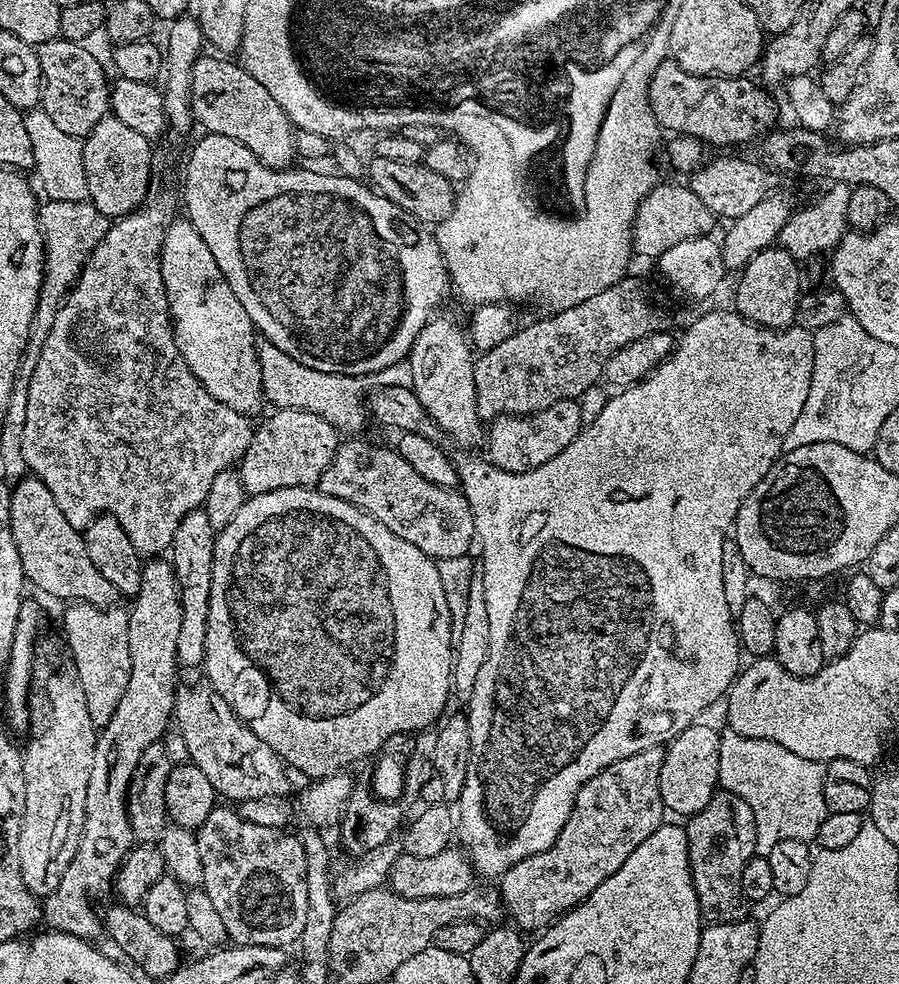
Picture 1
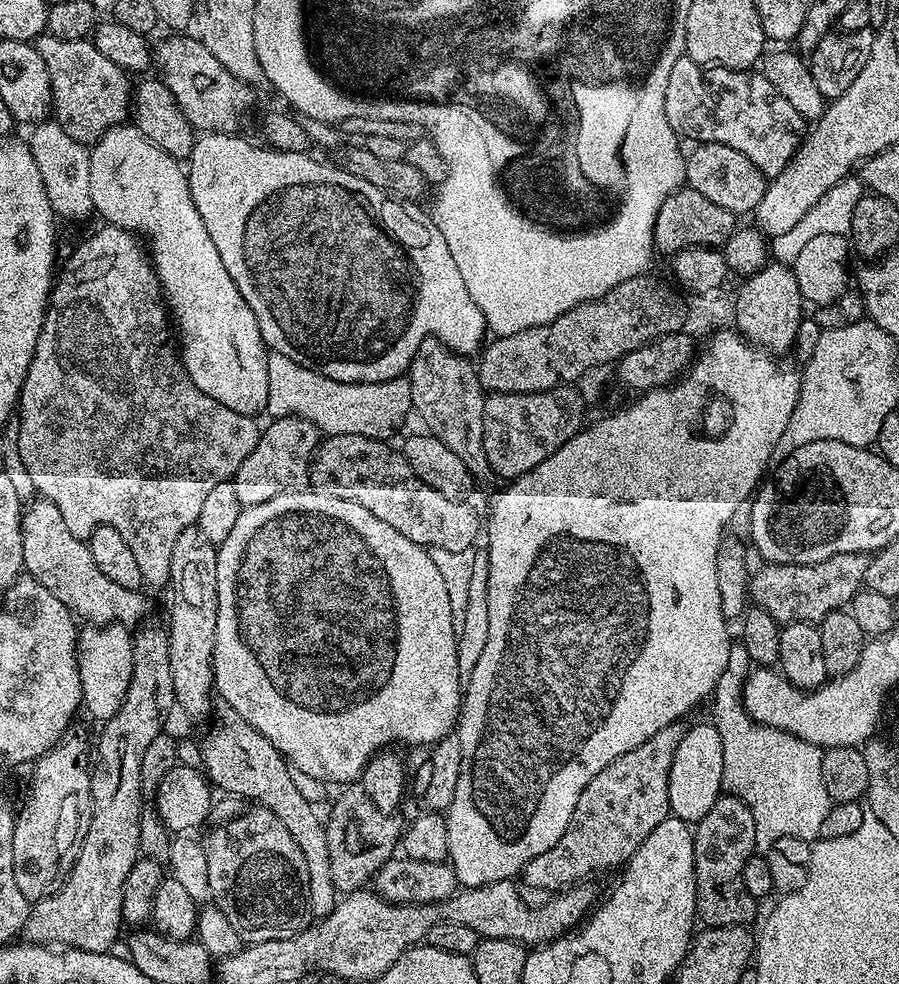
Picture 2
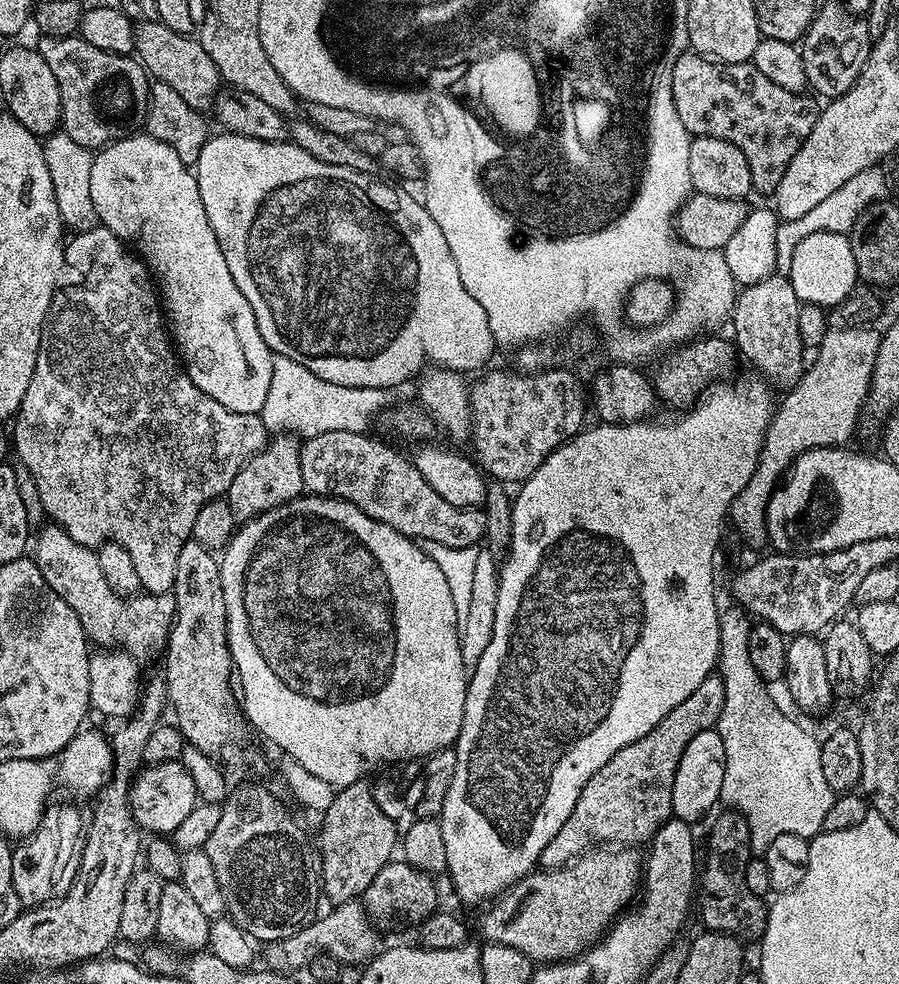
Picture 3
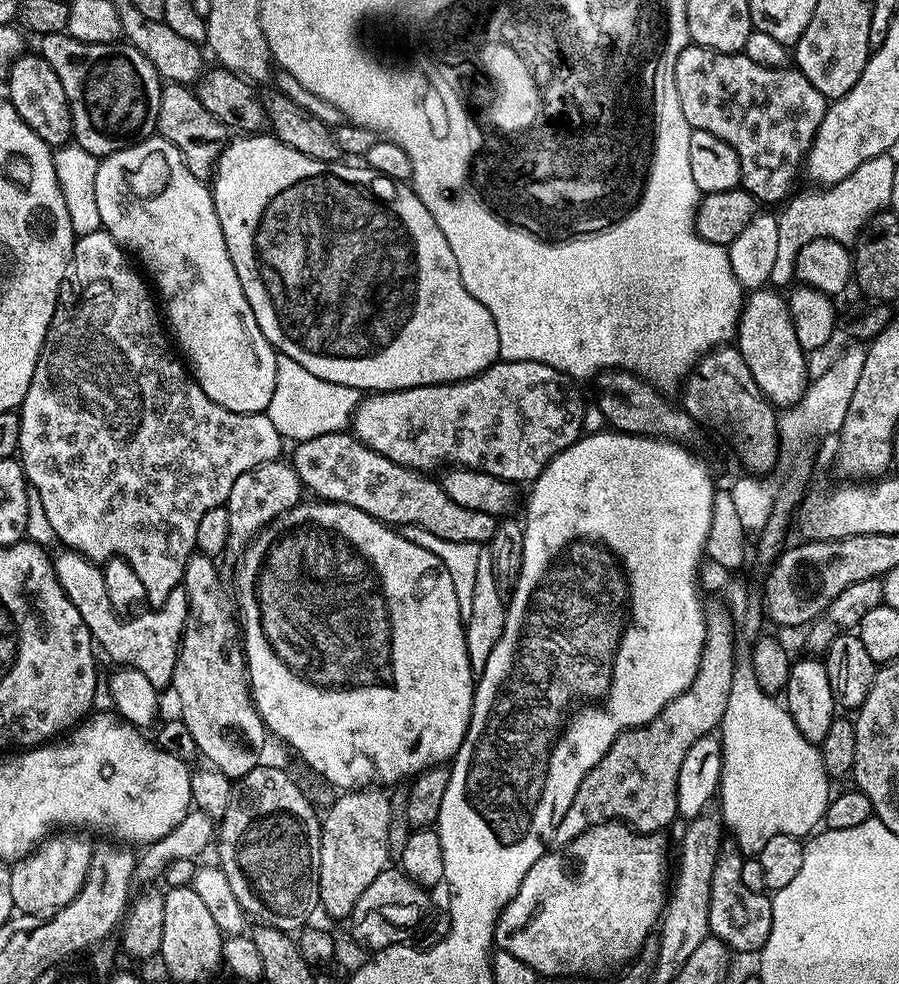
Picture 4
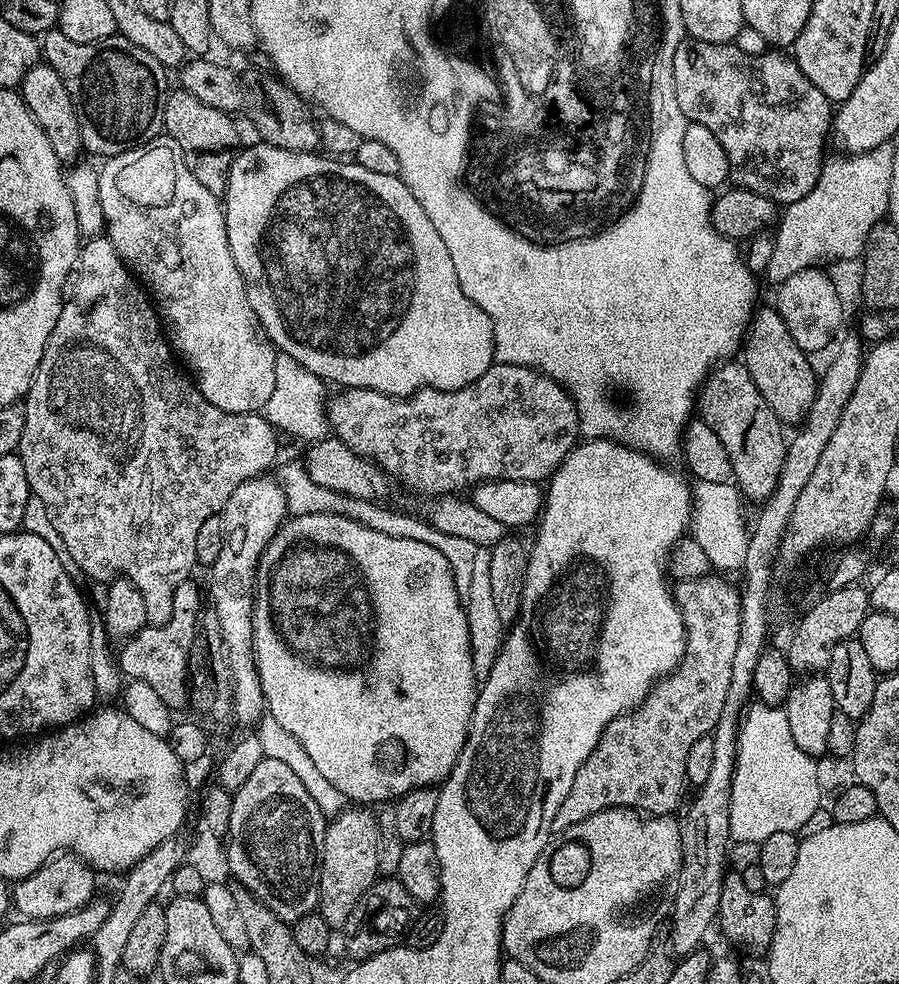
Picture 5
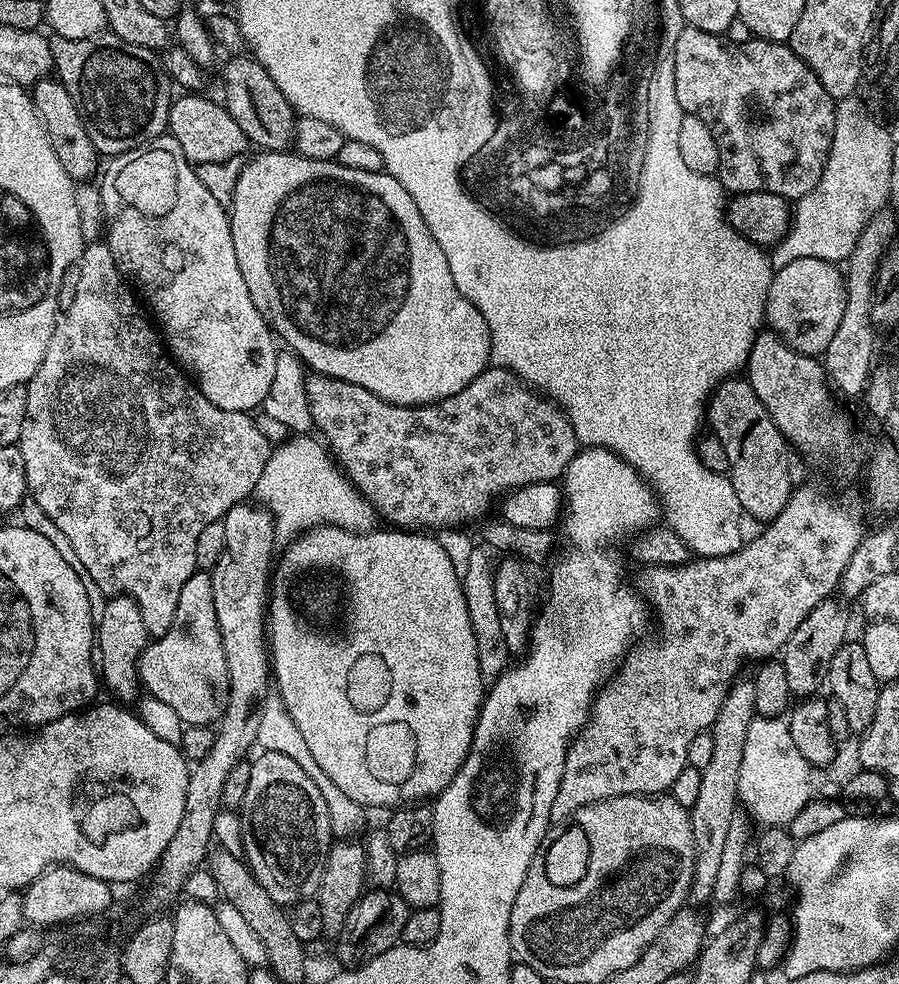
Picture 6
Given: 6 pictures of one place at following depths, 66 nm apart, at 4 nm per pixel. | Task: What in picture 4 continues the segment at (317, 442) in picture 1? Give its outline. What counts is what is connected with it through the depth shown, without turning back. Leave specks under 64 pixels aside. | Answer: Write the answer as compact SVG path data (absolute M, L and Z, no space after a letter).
M283 459L271 460L265 464L254 466L254 470L246 470L228 495L227 509L230 514L230 532L226 538L225 553L232 558L239 557L248 547L248 543L267 526L274 518L301 503L302 485L298 474L292 469L291 463Z

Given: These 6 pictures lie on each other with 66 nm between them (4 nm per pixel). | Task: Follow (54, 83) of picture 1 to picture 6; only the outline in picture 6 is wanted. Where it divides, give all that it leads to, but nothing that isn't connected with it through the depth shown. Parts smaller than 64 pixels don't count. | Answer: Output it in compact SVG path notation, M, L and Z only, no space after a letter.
M101 34L81 40L53 35L50 39L50 50L55 75L66 86L66 90L70 90L70 98L87 117L84 125L97 153L104 155L105 152L105 157L108 158L121 156L132 148L149 144L151 140L165 135L170 106L174 99L174 84L164 70L161 57L153 49L122 42L122 38L111 34Z

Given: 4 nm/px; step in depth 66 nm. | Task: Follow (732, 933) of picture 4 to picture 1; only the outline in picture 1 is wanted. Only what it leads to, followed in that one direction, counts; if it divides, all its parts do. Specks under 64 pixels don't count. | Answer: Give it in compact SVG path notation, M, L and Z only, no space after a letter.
M716 791L687 821L688 857L690 858L690 874L694 882L694 890L698 894L700 915L708 924L725 924L738 922L749 915L749 901L742 894L742 870L751 856L756 855L756 827L754 826L754 810L746 806L746 802L737 792Z

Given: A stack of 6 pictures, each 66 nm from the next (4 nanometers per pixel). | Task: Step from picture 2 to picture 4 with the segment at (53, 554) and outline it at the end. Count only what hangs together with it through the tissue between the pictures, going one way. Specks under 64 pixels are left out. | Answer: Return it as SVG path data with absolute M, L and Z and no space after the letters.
M60 550L51 559L52 569L66 598L70 598L78 614L82 614L82 622L86 622L99 651L101 648L113 660L113 665L133 668L138 670L138 674L146 674L157 690L167 689L172 682L176 652L180 649L180 638L188 613L184 588L181 586L170 590L170 598L148 610L152 612L140 610L123 616L117 614L114 606L110 606L110 598L106 598L104 589L104 573L91 560L71 550Z

